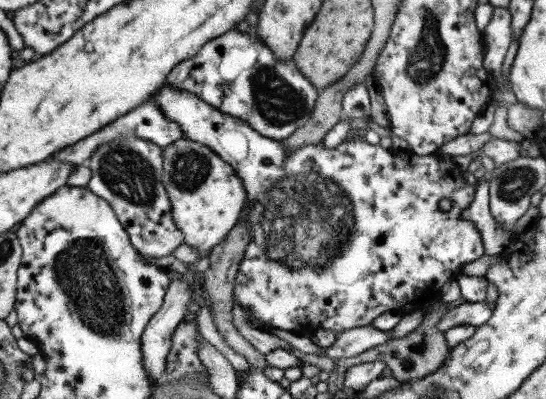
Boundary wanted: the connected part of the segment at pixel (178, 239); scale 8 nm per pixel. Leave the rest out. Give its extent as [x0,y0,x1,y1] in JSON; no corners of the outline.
[85,136,182,259]

